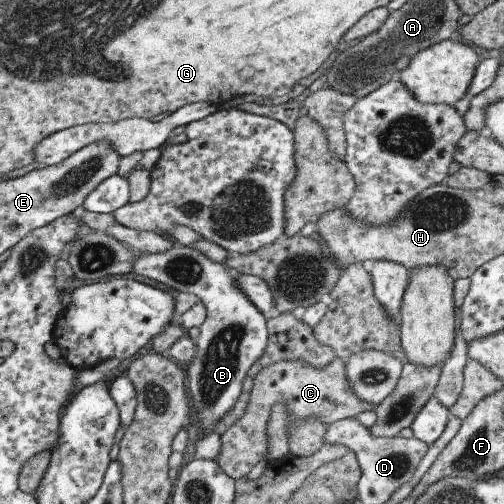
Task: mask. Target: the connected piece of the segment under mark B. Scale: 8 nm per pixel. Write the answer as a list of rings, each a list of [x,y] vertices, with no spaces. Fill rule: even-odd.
[[[176,243],[170,250],[159,254],[142,254],[135,249],[134,252],[137,254],[131,258],[134,273],[150,278],[158,284],[164,284],[176,292],[192,294],[205,306],[206,319],[199,327],[200,336],[194,341],[197,352],[186,367],[186,384],[192,394],[194,405],[192,415],[196,414],[196,417],[200,418],[200,434],[212,433],[215,423],[235,406],[241,394],[244,378],[251,367],[263,356],[269,336],[267,322],[260,310],[237,285],[237,272],[228,268],[226,264],[210,261],[202,252]]]

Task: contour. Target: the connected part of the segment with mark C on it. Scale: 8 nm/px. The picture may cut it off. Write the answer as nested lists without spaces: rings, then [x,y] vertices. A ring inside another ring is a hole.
[[[336,357],[326,367],[314,367],[300,359],[279,361],[258,372],[253,377],[250,399],[243,416],[230,426],[221,436],[221,450],[215,462],[220,469],[235,481],[244,479],[262,460],[266,460],[269,450],[267,425],[273,406],[283,403],[287,407],[286,438],[290,426],[305,419],[321,419],[324,425],[354,417],[375,407],[357,400],[345,380],[345,359]]]

